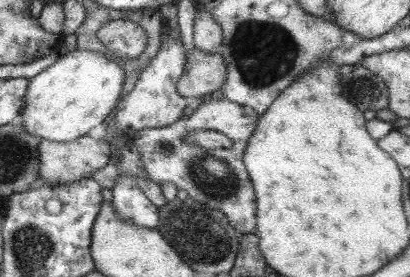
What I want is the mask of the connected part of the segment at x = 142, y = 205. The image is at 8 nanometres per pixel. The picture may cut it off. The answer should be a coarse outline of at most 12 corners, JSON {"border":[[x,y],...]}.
{"border":[[120,171],[112,205],[131,223],[155,229],[160,209],[133,175]]}

